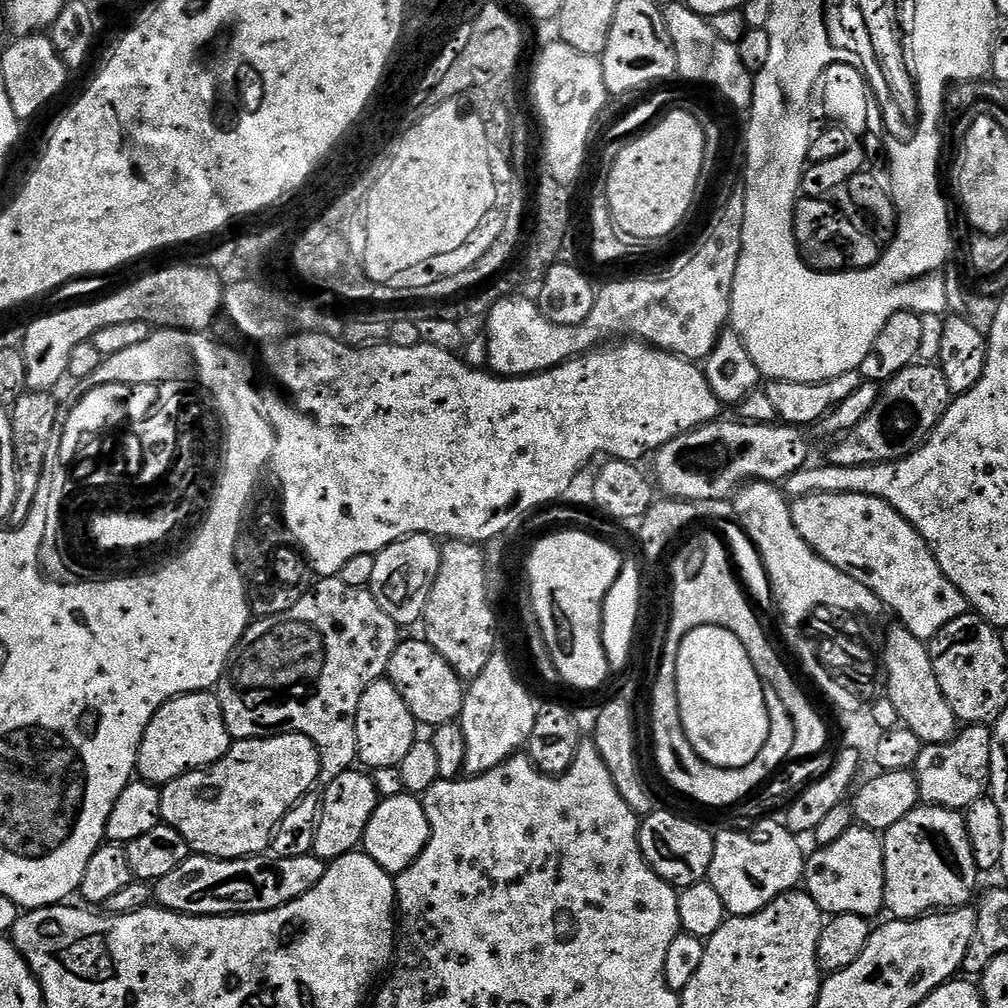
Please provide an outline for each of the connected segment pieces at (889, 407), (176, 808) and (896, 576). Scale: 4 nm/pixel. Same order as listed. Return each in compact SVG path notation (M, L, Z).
M935 363L913 364L883 385L870 414L829 450L827 463L843 468L862 468L872 464L895 464L897 460L914 455L940 425L953 399L946 374L942 374Z
M282 732L266 736L255 736L252 740L238 740L233 743L228 753L217 764L208 765L206 770L197 770L182 774L161 787L160 818L163 823L168 824L174 830L178 830L178 834L182 834L182 838L186 838L189 849L193 853L202 856L212 856L216 860L241 860L243 856L259 856L269 851L270 845L282 822L282 818L286 818L286 814L292 811L305 796L313 791L312 787L317 787L319 779L320 751L313 740L306 738L306 734L302 734L301 732Z
M819 492L814 496L802 496L791 501L792 517L798 534L826 562L830 562L838 570L850 574L850 578L858 578L862 586L870 586L874 594L883 602L889 613L900 615L899 623L910 630L920 640L931 642L950 622L969 611L968 602L956 589L954 582L942 574L942 566L928 549L928 543L920 537L918 530L902 514L891 508L886 518L887 503L873 496L863 496L857 492L850 494L826 494Z

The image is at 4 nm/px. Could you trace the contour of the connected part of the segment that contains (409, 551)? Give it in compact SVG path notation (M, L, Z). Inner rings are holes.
M418 535L407 536L405 540L394 542L376 553L370 590L378 606L390 614L396 625L405 626L404 624L412 624L415 620L417 623L423 617L430 590L438 578L440 549L441 545L433 537Z

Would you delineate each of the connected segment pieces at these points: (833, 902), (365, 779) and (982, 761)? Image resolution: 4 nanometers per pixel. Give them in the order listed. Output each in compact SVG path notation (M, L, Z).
M853 826L842 834L835 842L830 842L830 846L825 848L817 847L816 853L807 857L804 866L803 887L808 896L814 898L814 902L820 908L820 911L829 917L838 914L858 914L875 918L884 908L884 842L877 833L868 828Z
M349 770L338 774L334 782L323 785L324 796L319 797L320 811L316 822L316 834L314 836L314 846L311 855L317 856L319 860L331 862L342 858L347 852L357 851L364 843L364 831L374 814L374 810L380 805L382 797L378 794L376 783L373 782L371 775L367 771Z
M982 724L961 727L952 739L942 744L921 747L914 769L920 783L920 795L933 808L966 810L974 802L985 799L992 783L992 728Z

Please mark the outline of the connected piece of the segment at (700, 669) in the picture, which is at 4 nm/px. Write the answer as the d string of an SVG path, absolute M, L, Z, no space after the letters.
M702 626L686 634L678 650L676 667L678 706L686 738L706 763L715 768L741 768L758 758L758 750L762 750L770 730L770 718L764 701L765 687L764 681L751 665L742 642L730 630L718 626Z

